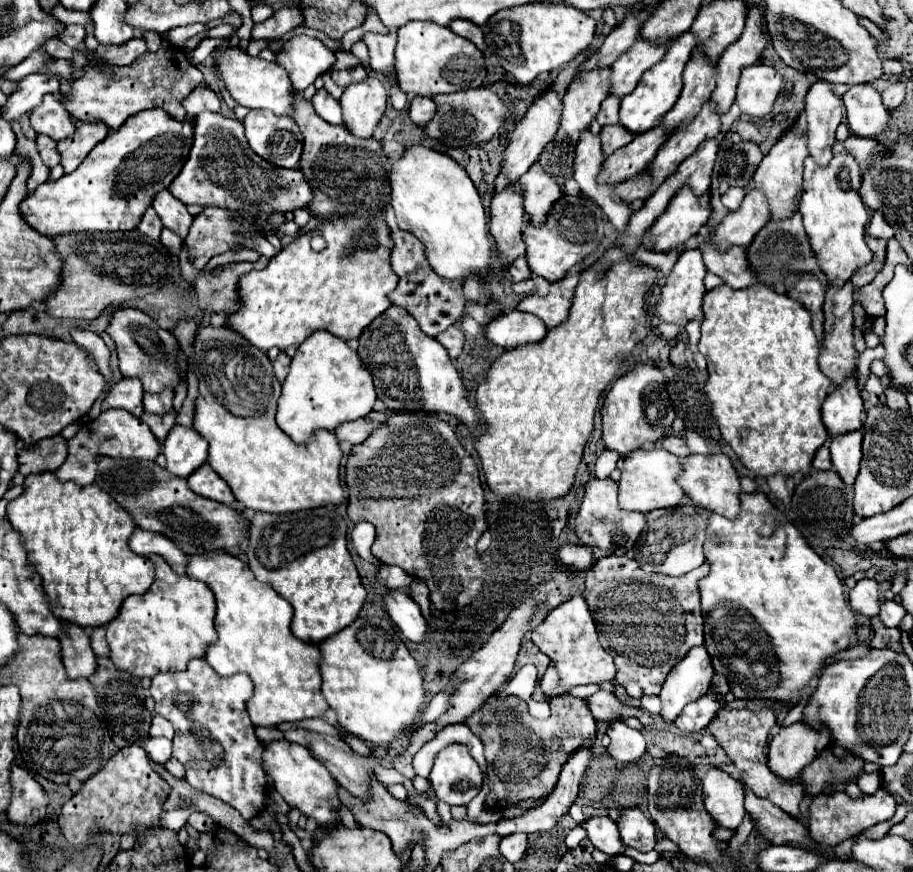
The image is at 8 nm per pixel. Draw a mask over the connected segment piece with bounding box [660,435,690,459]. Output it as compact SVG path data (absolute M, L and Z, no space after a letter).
M670 435L670 437L664 437L662 441L662 447L666 449L666 451L670 451L670 453L674 453L674 455L678 455L678 457L688 457L688 445L686 445L686 441L682 439L682 437L674 437L674 435Z

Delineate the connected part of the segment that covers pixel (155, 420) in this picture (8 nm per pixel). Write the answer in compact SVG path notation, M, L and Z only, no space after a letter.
M174 411L166 413L166 415L150 415L150 413L142 413L140 417L144 423L150 425L152 433L156 435L156 439L162 443L168 435L168 431L174 427Z

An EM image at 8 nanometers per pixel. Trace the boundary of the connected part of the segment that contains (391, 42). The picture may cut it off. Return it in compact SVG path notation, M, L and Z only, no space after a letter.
M397 30L390 35L366 33L364 43L370 49L370 67L380 75L390 75L394 65L394 47L396 47Z

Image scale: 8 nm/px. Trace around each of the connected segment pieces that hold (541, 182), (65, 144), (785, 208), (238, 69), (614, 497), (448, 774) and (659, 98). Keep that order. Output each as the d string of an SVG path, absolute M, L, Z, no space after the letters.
M534 163L530 171L522 175L518 185L524 195L524 211L528 215L528 221L534 227L542 227L546 223L544 219L548 217L548 211L562 197L562 187L556 185L550 175L544 175L538 163Z
M76 121L74 133L58 143L58 151L62 155L62 165L64 165L66 173L72 173L74 169L78 169L78 165L84 161L84 157L90 153L90 149L96 143L100 143L108 133L110 133L110 129L100 121L96 121L96 123Z
M792 125L778 143L764 155L756 173L754 173L754 189L760 189L770 205L770 219L780 221L788 219L798 211L798 199L802 195L802 161L808 157L806 133L798 133L796 125Z
M226 45L216 49L216 67L220 73L220 79L224 81L228 93L234 97L238 105L244 105L248 109L268 109L276 115L292 115L292 101L294 101L294 89L288 79L288 73L272 61L264 61L260 57L246 55L244 49L238 45Z
M592 479L586 485L586 495L580 505L580 511L576 515L576 535L580 543L606 549L606 551L616 551L616 549L626 549L630 551L640 535L640 531L646 525L644 513L634 513L634 511L624 511L618 507L618 485L612 479Z
M452 743L436 755L430 781L438 799L448 805L468 805L478 795L484 775L468 747Z
M686 31L678 39L674 39L674 43L672 43L672 47L668 47L664 59L660 59L660 63L650 67L642 75L638 87L630 95L626 95L622 99L620 123L624 127L628 127L628 131L632 131L634 135L650 131L652 127L658 125L660 117L666 115L668 109L676 103L676 99L680 97L680 91L682 91L682 71L684 71L686 63L690 61L690 55L692 55L694 47L696 47L696 39L694 39L694 35L690 31Z

